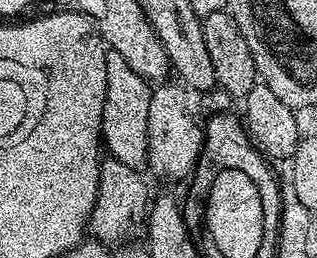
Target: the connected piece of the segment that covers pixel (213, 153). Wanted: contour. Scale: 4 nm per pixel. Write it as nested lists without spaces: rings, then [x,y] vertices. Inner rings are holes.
[[[221,112],[214,115],[209,121],[203,124],[205,141],[201,147],[201,156],[197,159],[197,166],[193,170],[193,175],[188,181],[189,184],[189,201],[184,201],[181,213],[185,219],[190,233],[197,234],[201,230],[201,218],[203,215],[203,205],[209,198],[209,191],[213,185],[213,177],[216,173],[223,170],[231,170],[232,168],[240,168],[246,172],[249,177],[257,184],[259,190],[259,198],[264,199],[265,210],[271,222],[277,222],[281,219],[282,207],[282,185],[277,185],[277,180],[273,177],[270,161],[261,155],[261,151],[256,148],[252,140],[249,139],[248,131],[243,123],[240,115],[232,116],[229,113]],[[217,128],[221,128],[221,132],[229,132],[229,136],[233,136],[233,132],[244,132],[241,140],[248,140],[245,144],[241,144],[241,148],[233,148],[233,144],[229,144],[229,140],[225,140],[225,144],[221,144],[221,140],[213,140],[213,132],[217,132]]]

